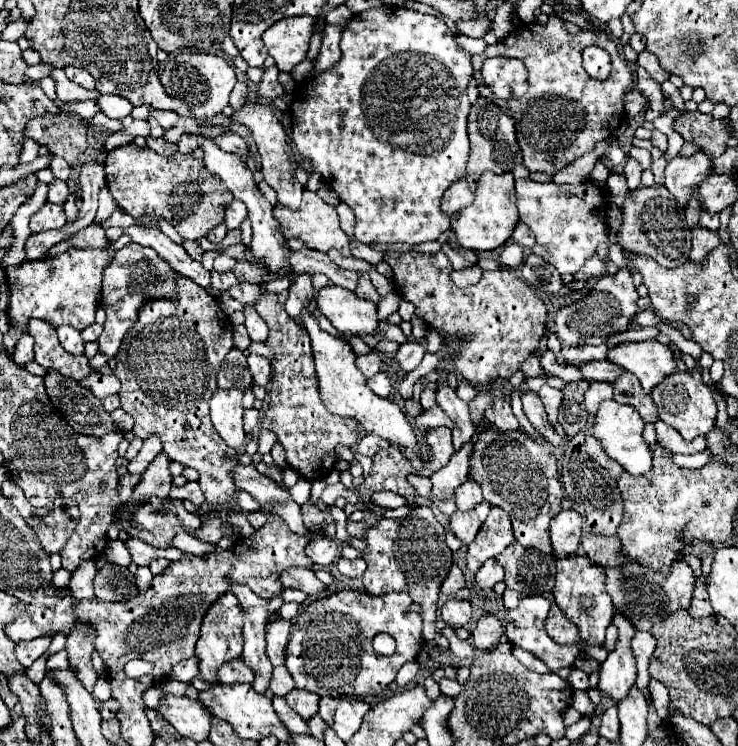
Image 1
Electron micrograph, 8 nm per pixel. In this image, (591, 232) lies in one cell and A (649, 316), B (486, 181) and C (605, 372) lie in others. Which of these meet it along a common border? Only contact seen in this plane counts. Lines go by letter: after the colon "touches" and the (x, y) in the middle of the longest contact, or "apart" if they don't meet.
A: apart
B: touches (516, 201)
C: apart

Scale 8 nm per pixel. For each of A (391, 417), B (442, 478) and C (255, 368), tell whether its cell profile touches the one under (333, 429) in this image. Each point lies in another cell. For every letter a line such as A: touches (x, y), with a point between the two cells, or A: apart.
A: touches (317, 380)
B: apart
C: touches (271, 373)

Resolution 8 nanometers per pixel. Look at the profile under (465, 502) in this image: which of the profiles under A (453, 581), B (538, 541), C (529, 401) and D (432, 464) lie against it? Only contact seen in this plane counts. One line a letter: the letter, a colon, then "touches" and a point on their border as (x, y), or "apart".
A: apart
B: touches (479, 486)
C: apart
D: apart

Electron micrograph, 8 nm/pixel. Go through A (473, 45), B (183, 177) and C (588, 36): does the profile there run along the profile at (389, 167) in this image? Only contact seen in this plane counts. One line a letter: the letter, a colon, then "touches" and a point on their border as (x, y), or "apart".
A: touches (459, 47)
B: apart
C: touches (471, 65)

